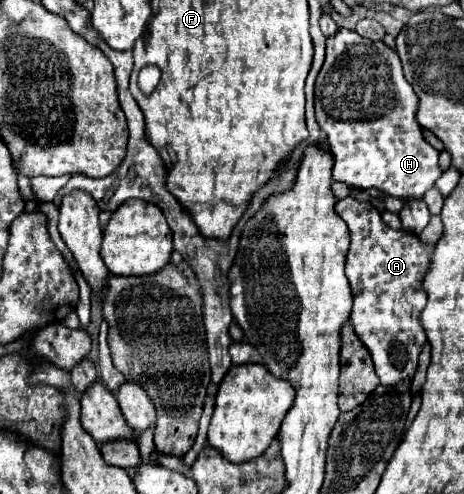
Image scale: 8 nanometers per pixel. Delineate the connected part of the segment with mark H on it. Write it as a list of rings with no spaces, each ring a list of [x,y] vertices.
[[[339,28],[327,38],[327,54],[323,68],[315,80],[315,118],[327,134],[329,152],[335,160],[333,180],[345,182],[351,188],[377,188],[401,200],[423,198],[423,194],[443,174],[439,168],[439,152],[421,136],[421,126],[415,120],[417,96],[401,72],[401,60],[383,42],[373,42],[359,36],[355,30]]]

